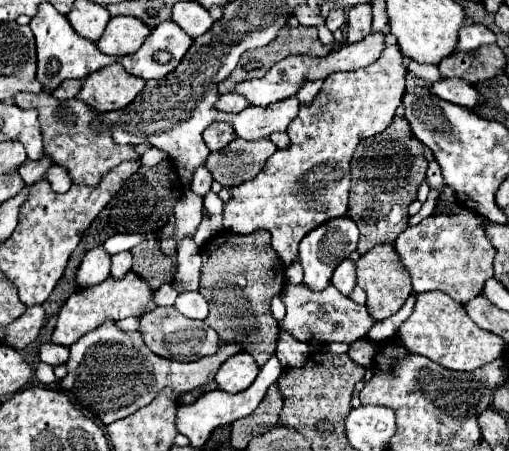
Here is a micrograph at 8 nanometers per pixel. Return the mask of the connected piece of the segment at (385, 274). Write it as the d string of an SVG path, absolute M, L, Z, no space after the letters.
M376 245L376 249L370 249L358 259L356 267L358 267L356 283L366 291L366 307L376 321L394 315L404 305L406 297L412 293L412 281L408 277L408 271L404 269L404 265L400 265L400 255L392 245Z

